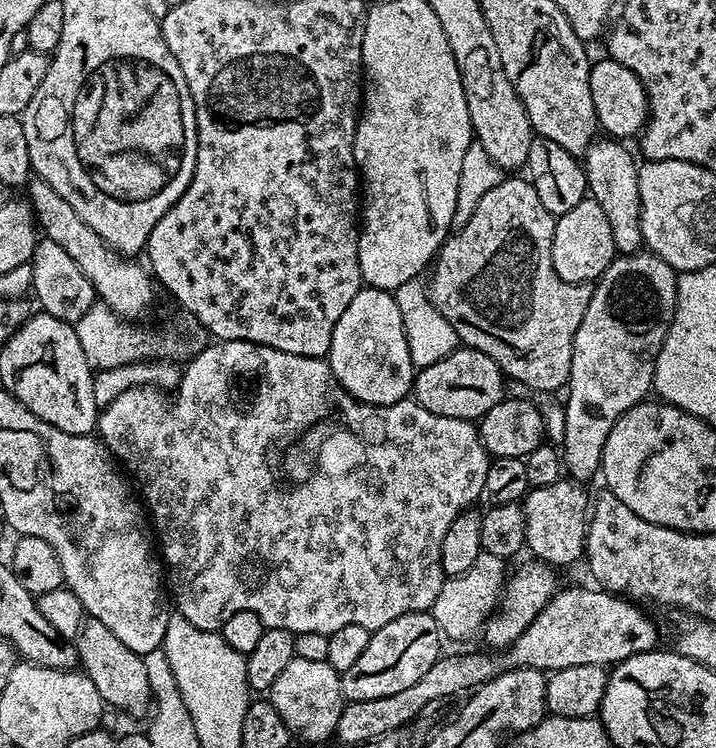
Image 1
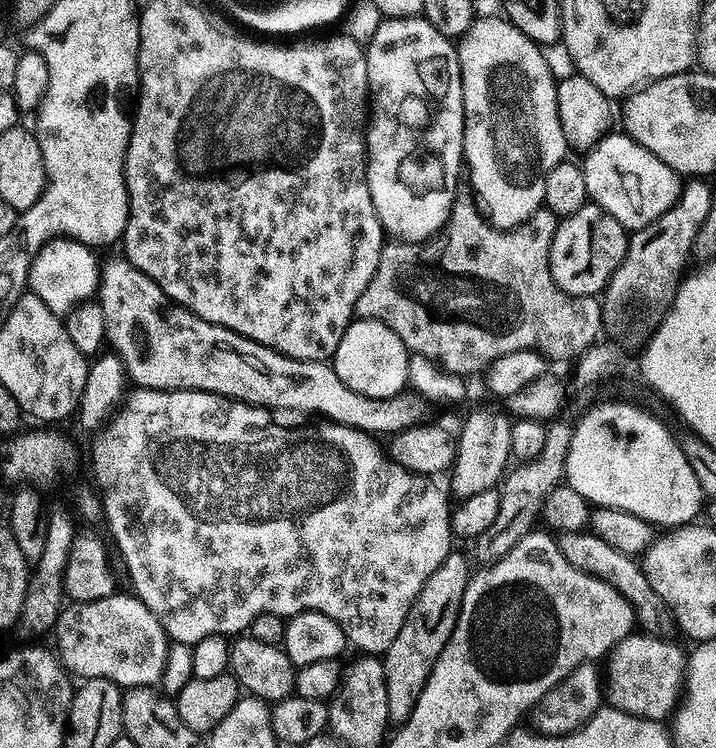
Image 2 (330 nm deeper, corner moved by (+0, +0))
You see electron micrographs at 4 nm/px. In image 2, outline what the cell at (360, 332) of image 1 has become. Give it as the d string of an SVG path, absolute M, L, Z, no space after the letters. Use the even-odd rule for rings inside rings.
M355 319L344 331L342 342L332 359L338 378L344 385L367 397L393 397L403 391L409 383L408 348L398 334L378 320Z

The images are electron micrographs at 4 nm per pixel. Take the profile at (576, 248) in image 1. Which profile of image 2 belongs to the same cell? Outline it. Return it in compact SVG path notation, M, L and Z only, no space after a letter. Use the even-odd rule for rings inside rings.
M591 202L584 204L582 210L557 223L548 259L554 282L571 296L599 297L607 288L608 279L618 270L629 239L629 233L606 210Z

